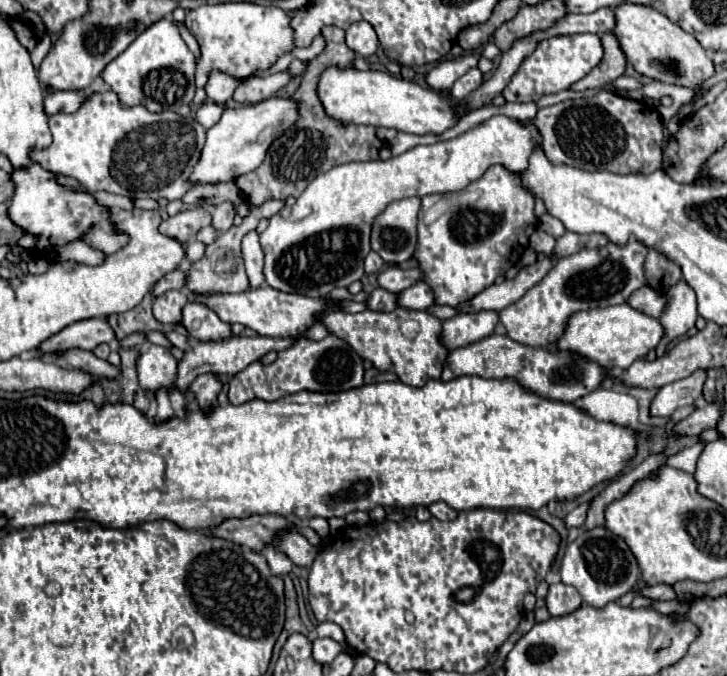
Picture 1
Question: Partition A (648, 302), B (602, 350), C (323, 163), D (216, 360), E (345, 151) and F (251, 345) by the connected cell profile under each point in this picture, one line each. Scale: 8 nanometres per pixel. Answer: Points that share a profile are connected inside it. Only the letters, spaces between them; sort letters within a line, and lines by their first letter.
A
B
C E
D F

